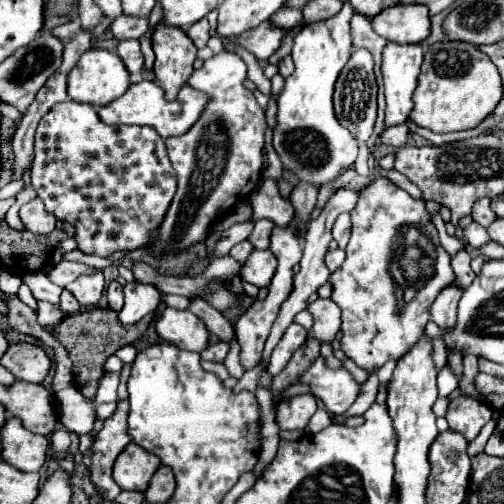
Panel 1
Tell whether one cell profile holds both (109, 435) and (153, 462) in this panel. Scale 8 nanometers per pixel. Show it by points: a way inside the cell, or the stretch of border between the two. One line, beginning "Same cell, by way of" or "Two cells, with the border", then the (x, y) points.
Two cells, with the border (122, 490), (115, 483), (112, 470), (117, 457), (132, 442)

